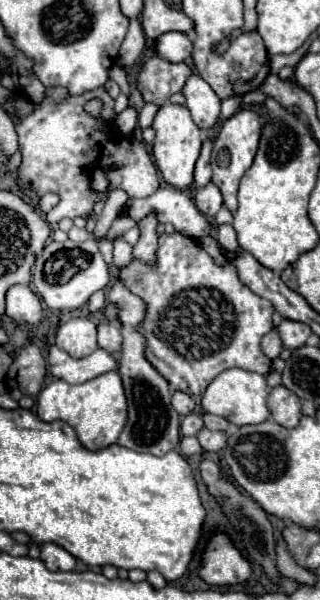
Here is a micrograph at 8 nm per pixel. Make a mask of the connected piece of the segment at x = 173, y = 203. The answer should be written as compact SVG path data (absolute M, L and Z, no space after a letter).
M163 187L145 199L129 199L127 213L135 221L143 219L149 211L157 211L159 223L171 223L177 233L201 239L205 235L215 237L215 227L209 219L195 207L187 191L177 191L173 187Z

